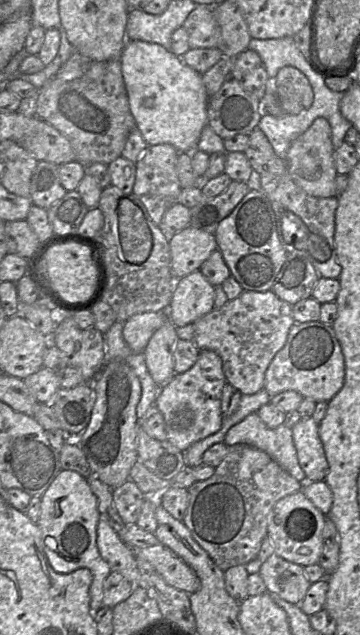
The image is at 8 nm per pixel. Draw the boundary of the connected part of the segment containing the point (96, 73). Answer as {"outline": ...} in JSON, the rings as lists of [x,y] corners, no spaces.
{"outline":[[[119,59],[92,61],[83,76],[72,81],[64,82],[55,77],[50,79],[39,89],[30,110],[67,138],[75,161],[83,166],[109,164],[120,157],[129,133],[136,127]]]}

